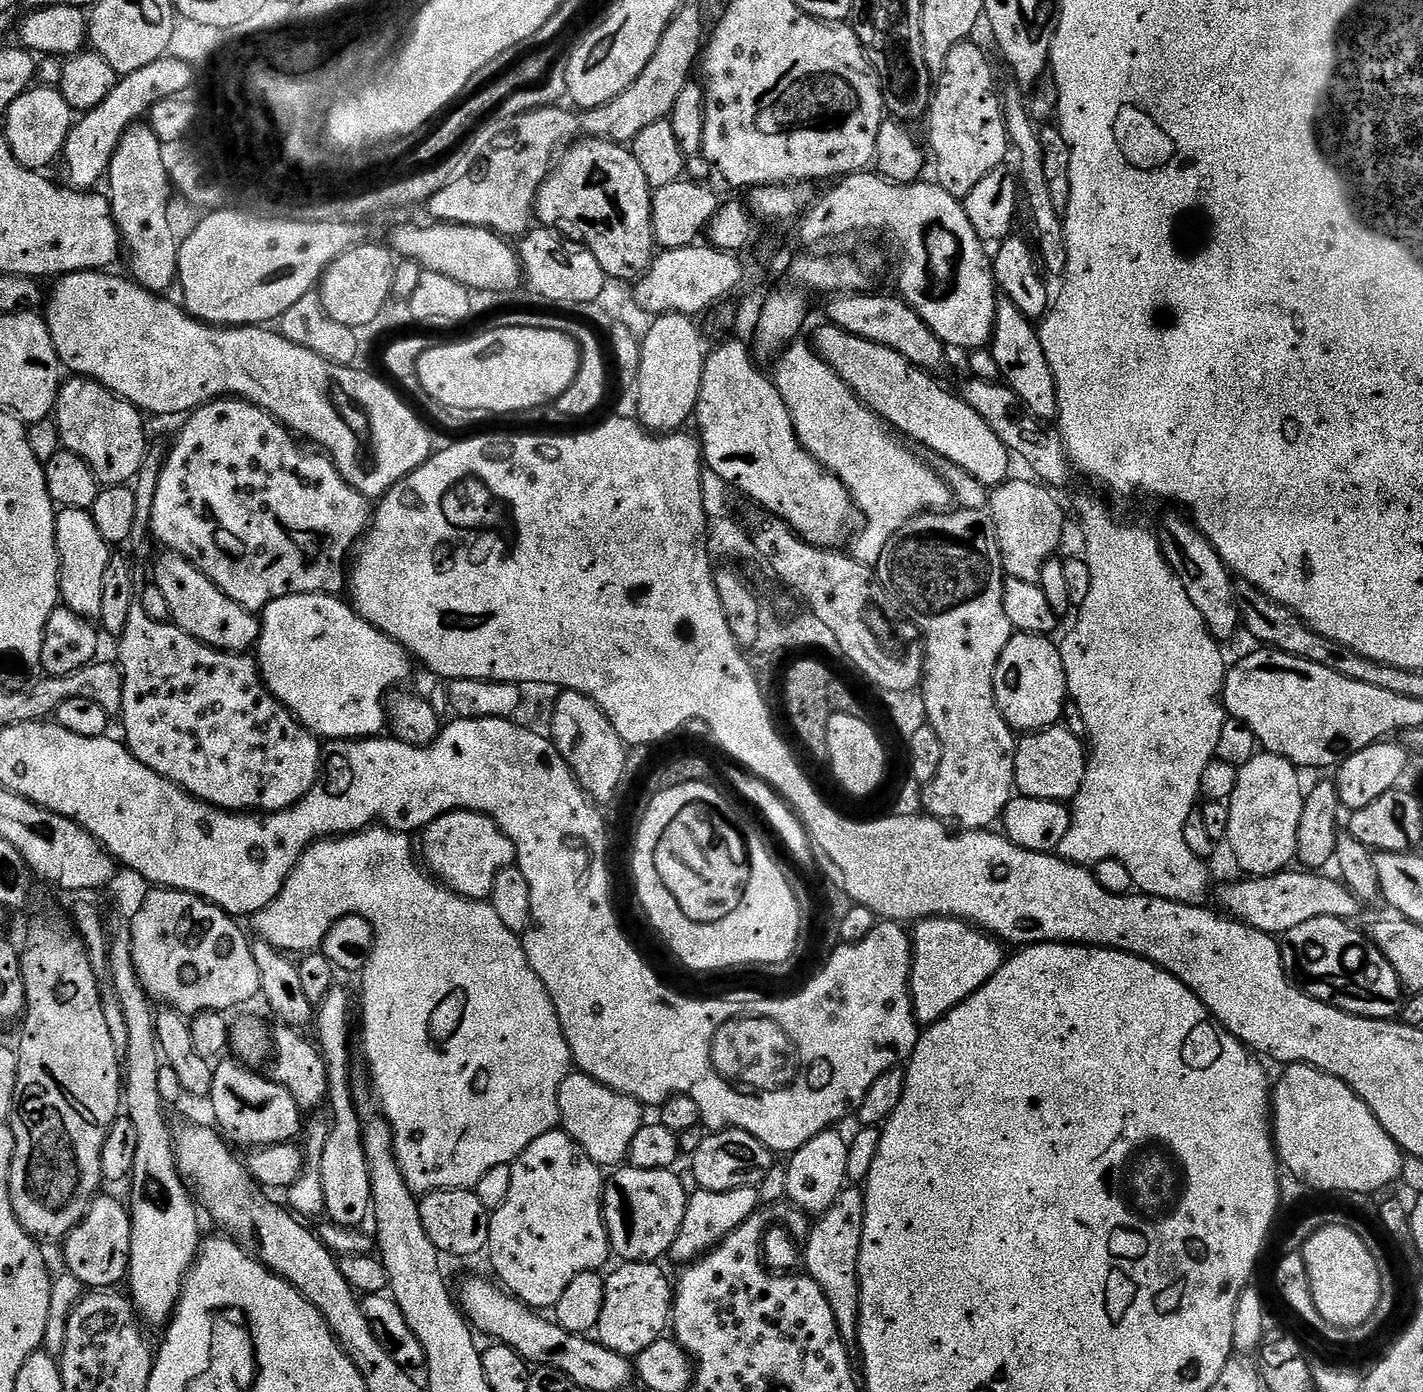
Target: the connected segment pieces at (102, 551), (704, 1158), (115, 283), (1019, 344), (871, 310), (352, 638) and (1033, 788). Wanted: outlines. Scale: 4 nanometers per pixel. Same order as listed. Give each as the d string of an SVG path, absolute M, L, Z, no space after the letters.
M60 508L57 511L56 549L60 555L60 599L63 607L85 618L99 617L106 566L110 566L114 552L106 538L98 534L91 511L77 508Z
M726 1128L705 1135L702 1146L690 1156L692 1176L706 1191L724 1192L740 1187L759 1186L762 1178L774 1167L774 1153L758 1138L746 1134L741 1128Z
M108 270L70 272L59 277L53 283L56 285L53 286L52 292L50 288L50 295L46 300L46 309L48 308L46 319L50 330L50 338L54 342L54 350L58 354L61 365L67 371L68 368L72 371L69 373L75 374L80 378L96 380L103 388L113 392L115 396L121 396L126 402L130 402L133 406L139 408L141 413L149 414L148 412L153 412L156 416L181 415L180 417L183 417L185 414L195 412L196 409L204 404L211 404L214 400L223 400L225 398L248 400L262 410L266 410L275 420L280 421L285 428L293 433L321 432L332 443L330 455L337 468L343 470L344 481L350 486L354 486L354 490L358 490L363 496L369 498L379 498L387 494L398 481L409 476L418 466L425 464L429 456L432 455L434 445L432 445L432 436L428 433L427 426L412 413L411 406L403 400L405 397L391 383L388 383L389 385L383 384L378 377L371 376L368 372L363 372L360 366L330 362L326 358L314 354L314 350L306 350L302 346L290 342L285 336L281 336L279 331L272 330L272 332L267 332L269 329L264 326L217 326L215 324L206 324L203 320L195 320L193 316L188 315L187 311L177 301L176 305L172 300L164 300L168 298L149 292L127 275L111 276L112 274Z
M997 299L990 350L994 354L994 362L998 362L1001 377L1014 390L1014 394L1029 413L1041 422L1055 421L1058 392L1054 386L1050 362L1046 362L1046 352L1042 350L1037 325L1030 318L1026 318L1026 314L1022 314L1022 310L1014 306L1014 302Z
M854 292L851 294L836 294L831 297L828 304L827 323L846 330L863 340L878 342L890 350L906 357L911 364L925 370L937 370L944 364L946 346L918 318L918 314L904 300L892 296L876 296L867 292Z
M315 592L270 602L262 613L260 638L254 652L264 685L313 736L325 741L376 738L383 733L380 732L383 728L385 731L390 720L384 699L391 688L411 678L414 660L399 642L366 622L347 599L340 598L336 594Z
M1053 726L1041 732L1030 732L1019 737L1016 745L1015 791L1022 796L1071 802L1082 786L1082 778L1088 769L1086 744L1069 728Z

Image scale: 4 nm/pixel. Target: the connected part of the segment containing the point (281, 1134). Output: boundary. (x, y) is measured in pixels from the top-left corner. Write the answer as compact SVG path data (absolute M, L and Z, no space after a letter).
M232 1058L221 1059L215 1065L210 1093L214 1104L215 1127L233 1145L245 1144L245 1149L248 1150L295 1141L295 1136L299 1137L302 1132L300 1107L296 1105L294 1098L290 1098L290 1090L286 1090L286 1086L267 1075L259 1076L256 1072L259 1071Z

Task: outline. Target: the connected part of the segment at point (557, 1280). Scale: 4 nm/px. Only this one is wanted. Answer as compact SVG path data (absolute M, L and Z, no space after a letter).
M563 1130L542 1134L512 1163L510 1194L490 1216L486 1256L492 1259L495 1279L516 1299L533 1310L555 1309L558 1298L578 1274L600 1272L610 1257L608 1231L604 1225L605 1173Z

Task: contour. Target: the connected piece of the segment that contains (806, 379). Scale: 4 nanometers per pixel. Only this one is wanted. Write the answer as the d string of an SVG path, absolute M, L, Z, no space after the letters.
M811 343L801 346L800 352L804 356L792 347L796 346L785 347L779 353L774 383L782 394L782 402L786 402L786 410L790 410L801 446L848 487L862 524L864 520L864 529L855 533L850 544L852 559L860 564L876 565L878 558L882 558L886 542L906 521L925 512L947 509L952 496L960 508L977 507L978 485L971 476L949 460L937 463L937 473L927 468L911 452L911 447L903 448L899 444L901 441L888 425L852 393Z

